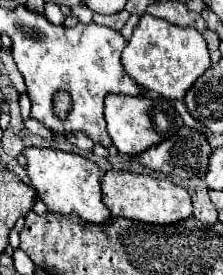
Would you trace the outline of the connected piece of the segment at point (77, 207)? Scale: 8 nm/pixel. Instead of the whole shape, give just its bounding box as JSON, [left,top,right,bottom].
[23,147,113,225]

